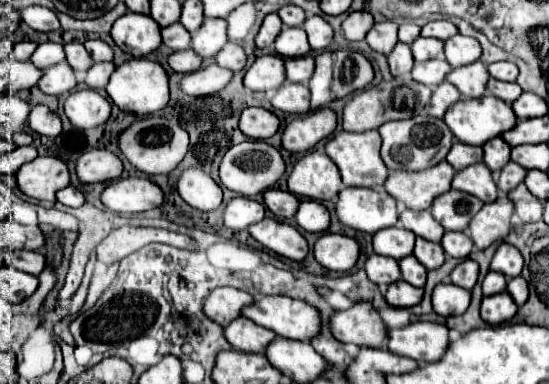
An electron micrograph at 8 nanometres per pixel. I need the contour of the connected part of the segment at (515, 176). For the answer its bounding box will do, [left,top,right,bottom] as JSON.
[497,162,527,192]

